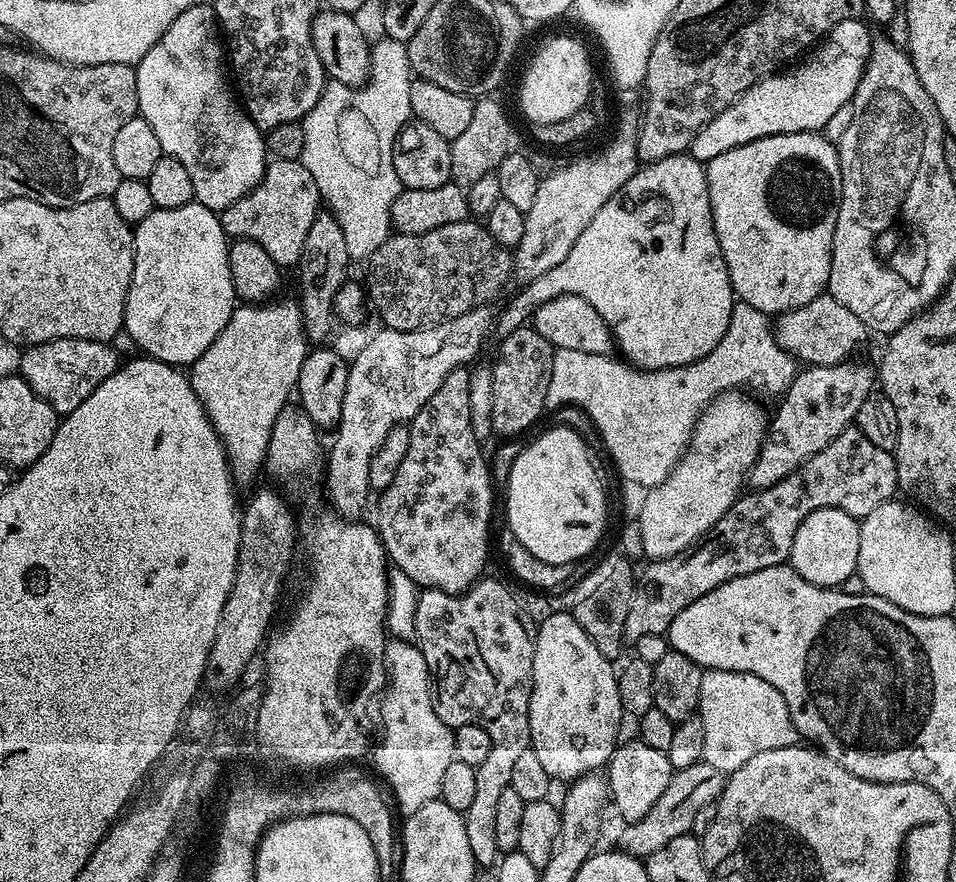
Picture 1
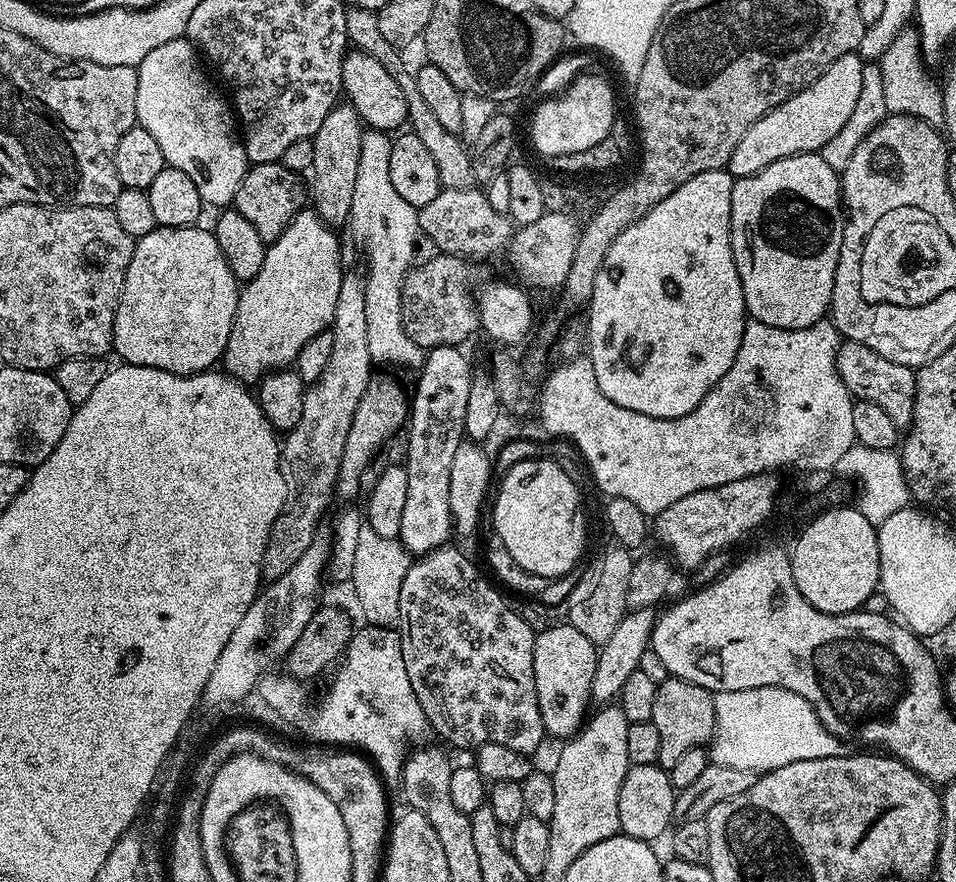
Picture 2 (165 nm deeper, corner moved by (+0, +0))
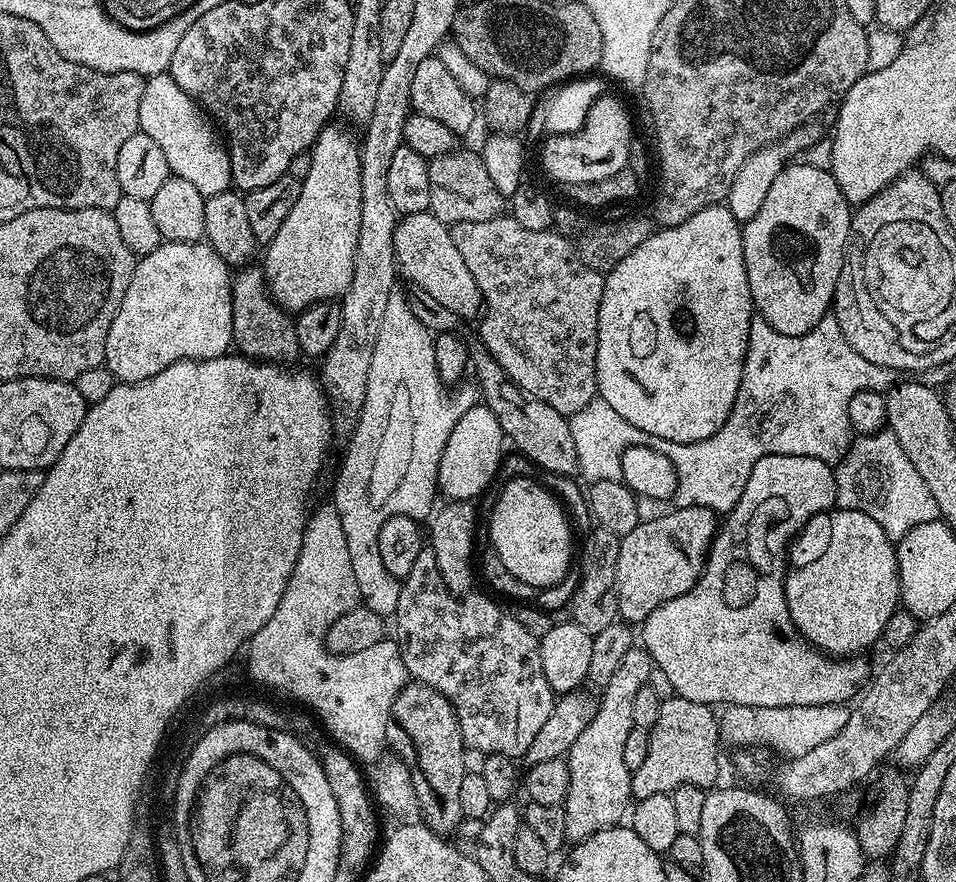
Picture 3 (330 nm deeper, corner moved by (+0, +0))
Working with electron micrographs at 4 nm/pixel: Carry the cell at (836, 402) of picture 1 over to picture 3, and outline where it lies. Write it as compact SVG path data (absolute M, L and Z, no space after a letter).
M702 506L673 507L672 512L664 512L653 520L645 519L630 534L620 537L618 550L618 574L616 575L616 593L618 594L618 616L624 622L644 621L658 606L686 594L698 582L708 562L708 551L712 548L712 539L718 531L717 513Z

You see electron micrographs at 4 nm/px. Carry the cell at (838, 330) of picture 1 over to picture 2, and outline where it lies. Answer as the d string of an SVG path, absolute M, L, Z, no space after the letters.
M853 340L841 343L840 349L836 351L836 369L857 401L872 402L886 410L899 430L907 429L911 425L916 397L916 372L913 369L898 362L890 362L882 354L870 350L870 346Z

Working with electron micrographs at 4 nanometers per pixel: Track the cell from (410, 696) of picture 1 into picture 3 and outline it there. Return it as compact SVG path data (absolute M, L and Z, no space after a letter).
M324 502L317 512L315 509L308 517L302 550L298 554L298 562L294 562L294 570L286 582L278 610L270 614L270 622L266 622L266 626L262 626L262 630L258 630L258 634L254 634L246 645L246 671L252 680L254 678L258 683L265 684L268 688L277 688L280 692L289 692L302 703L309 704L328 727L329 734L336 739L333 741L351 753L357 761L365 762L364 760L381 759L380 747L383 749L386 744L384 735L390 706L394 706L394 698L398 698L410 677L395 639L383 638L366 650L344 656L332 655L325 647L325 636L331 624L361 604L354 566L350 563L350 550L346 546L346 533L342 531L342 518L338 518L338 510L334 505Z

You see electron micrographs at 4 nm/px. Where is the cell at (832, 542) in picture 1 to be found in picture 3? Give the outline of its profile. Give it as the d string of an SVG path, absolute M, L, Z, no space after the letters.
M836 508L809 518L788 550L788 569L784 578L786 606L794 626L813 648L833 658L852 658L883 634L900 603L900 575L896 544L873 518L854 510Z

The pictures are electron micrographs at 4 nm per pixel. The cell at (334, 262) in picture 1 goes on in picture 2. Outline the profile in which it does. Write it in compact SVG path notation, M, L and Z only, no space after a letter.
M338 104L323 119L312 137L314 162L310 169L310 202L313 211L331 228L339 228L351 219L354 187L361 160L361 138L364 124L349 104Z

